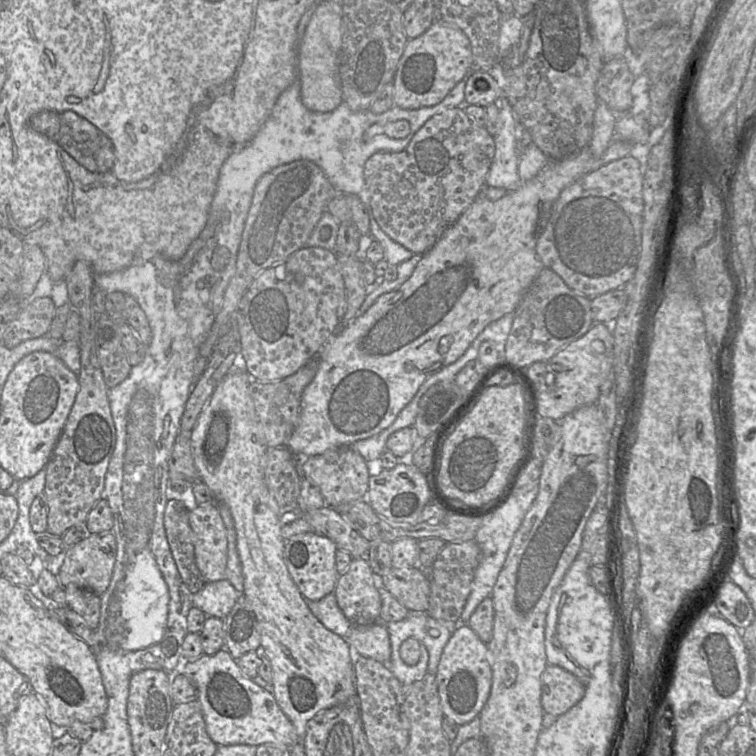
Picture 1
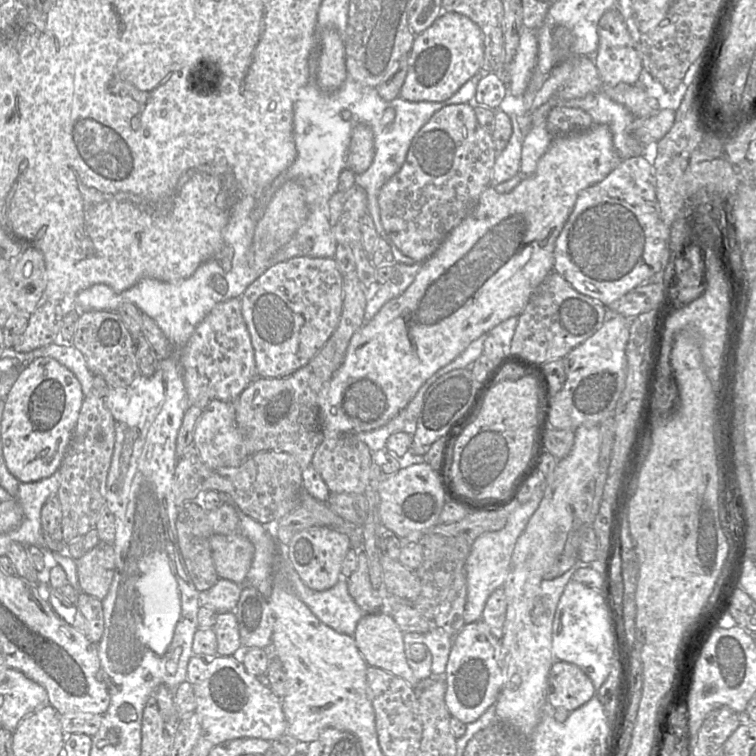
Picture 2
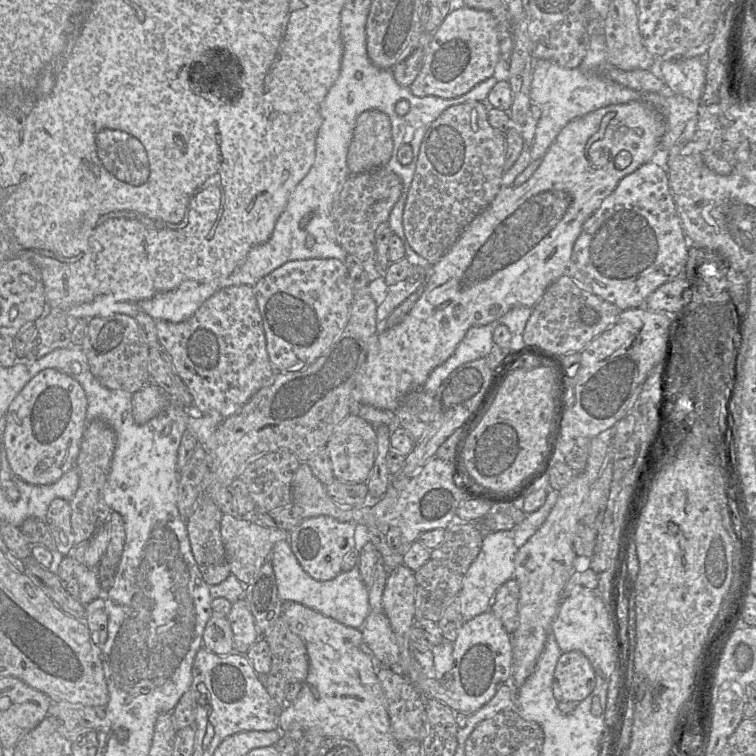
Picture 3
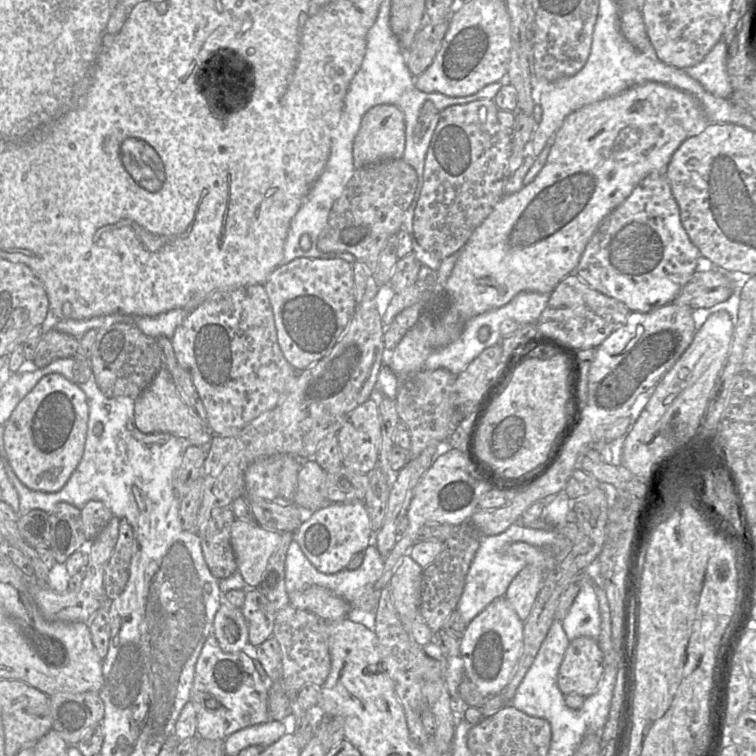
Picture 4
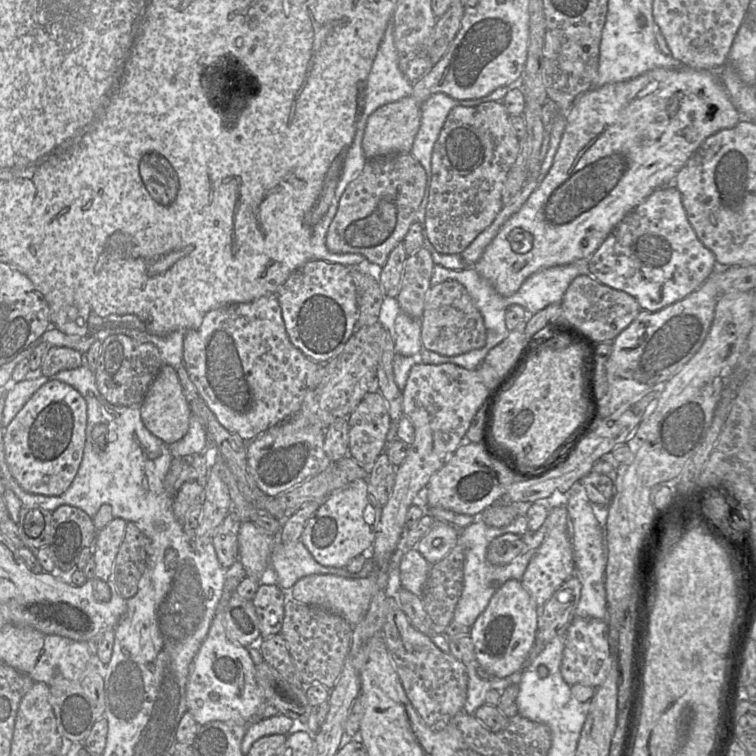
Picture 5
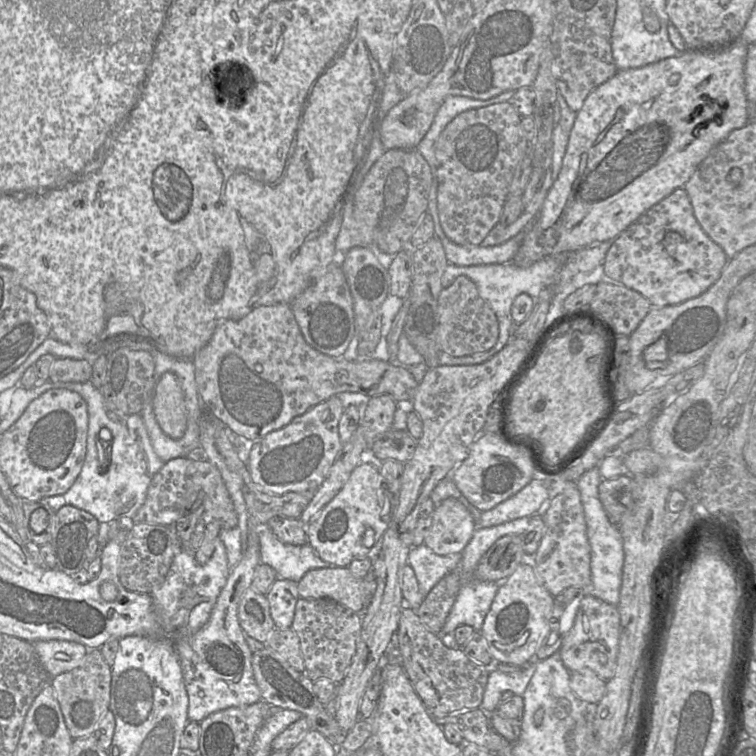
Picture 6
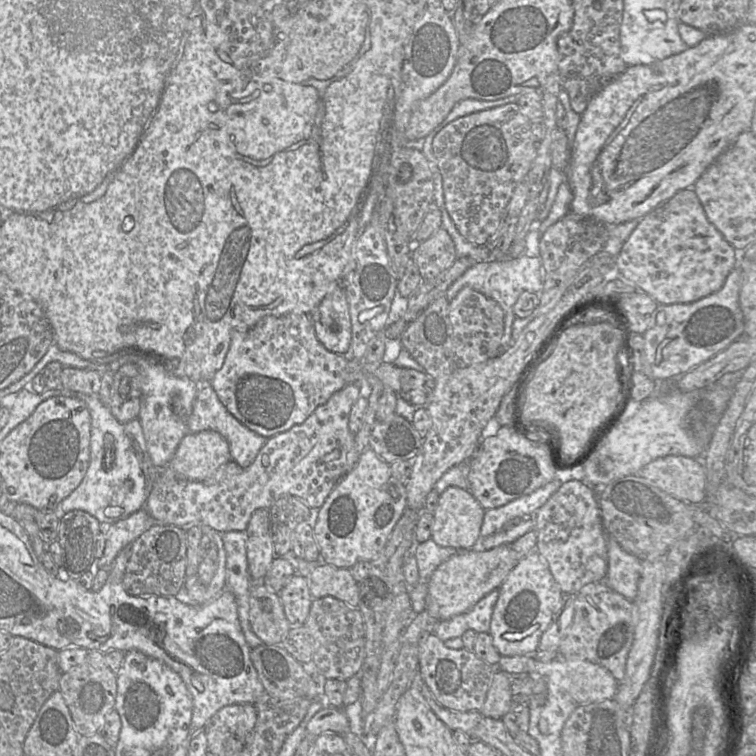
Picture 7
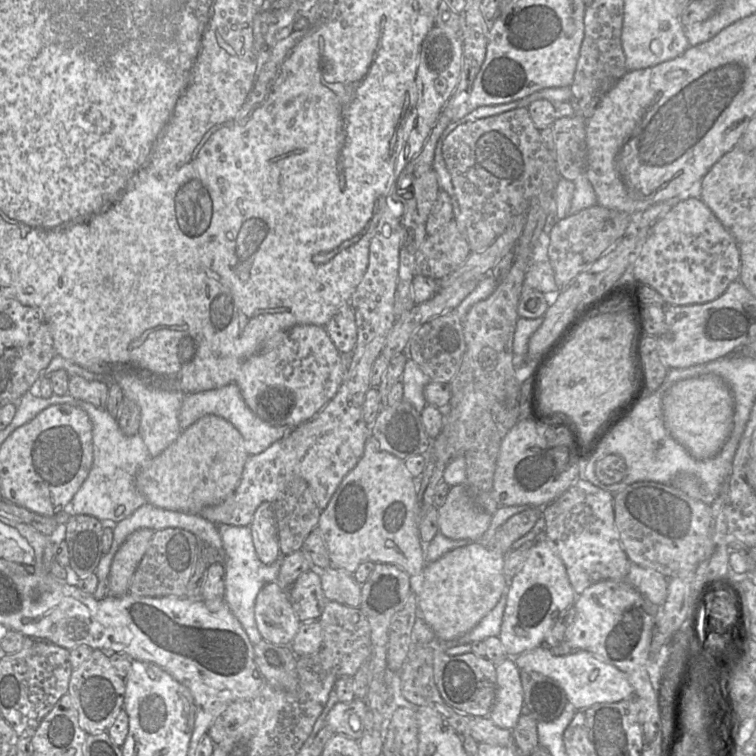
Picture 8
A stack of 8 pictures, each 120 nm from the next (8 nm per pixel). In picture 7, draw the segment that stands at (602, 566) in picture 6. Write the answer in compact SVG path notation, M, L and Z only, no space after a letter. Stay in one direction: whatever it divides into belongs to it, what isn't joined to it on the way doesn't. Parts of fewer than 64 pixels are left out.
M606 533L608 569L604 583L633 601L638 591L641 560L626 552L619 543Z

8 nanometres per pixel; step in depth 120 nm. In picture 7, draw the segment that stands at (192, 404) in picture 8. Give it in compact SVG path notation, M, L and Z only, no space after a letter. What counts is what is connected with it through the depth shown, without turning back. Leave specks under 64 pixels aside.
M200 383L193 408L186 421L188 430L193 433L213 430L220 433L228 442L231 461L242 468L248 467L256 458L267 438L261 436L241 424L219 400L210 383Z

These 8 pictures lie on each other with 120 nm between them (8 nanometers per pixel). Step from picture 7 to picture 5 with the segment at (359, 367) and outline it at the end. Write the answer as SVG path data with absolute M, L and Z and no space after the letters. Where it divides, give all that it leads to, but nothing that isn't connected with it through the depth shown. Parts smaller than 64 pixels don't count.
M276 294L207 312L197 329L184 334L183 364L217 421L247 443L298 413L306 394L319 384L323 376L323 364L306 357L289 340Z

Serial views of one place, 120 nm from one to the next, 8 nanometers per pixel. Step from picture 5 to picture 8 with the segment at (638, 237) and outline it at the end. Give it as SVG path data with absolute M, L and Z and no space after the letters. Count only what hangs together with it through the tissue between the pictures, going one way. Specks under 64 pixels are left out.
M688 197L675 204L648 230L647 239L632 263L637 281L656 290L668 305L684 306L707 303L722 295L729 284L739 278L740 249L731 233L700 199Z

